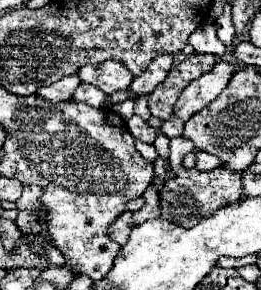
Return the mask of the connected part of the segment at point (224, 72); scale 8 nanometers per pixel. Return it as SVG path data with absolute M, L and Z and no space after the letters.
M217 62L211 72L199 76L197 80L193 80L181 92L181 96L179 96L175 108L173 108L173 118L165 120L161 124L161 132L167 138L181 136L185 122L191 116L195 116L199 110L203 110L203 106L213 102L215 96L221 94L221 90L227 86L231 76L233 76L233 66L227 64L227 62Z

